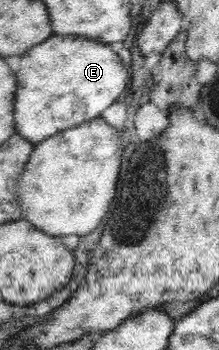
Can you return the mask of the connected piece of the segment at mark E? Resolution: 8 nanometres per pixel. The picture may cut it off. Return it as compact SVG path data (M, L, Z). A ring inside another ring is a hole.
M52 36L34 46L18 68L16 130L30 142L42 142L60 130L78 127L86 120L98 118L110 104L120 100L126 84L126 68L110 46L80 36Z

